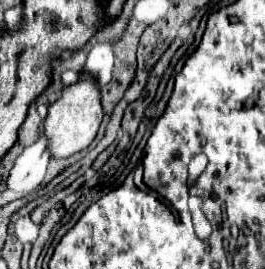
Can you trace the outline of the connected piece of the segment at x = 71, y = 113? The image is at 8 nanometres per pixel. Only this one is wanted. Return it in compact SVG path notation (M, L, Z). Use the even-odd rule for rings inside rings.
M82 74L80 80L68 88L62 90L60 98L50 104L48 116L44 120L44 136L46 136L46 148L52 158L68 158L72 154L78 154L86 150L92 140L96 138L96 132L102 122L102 106L100 106L100 90L92 76Z

